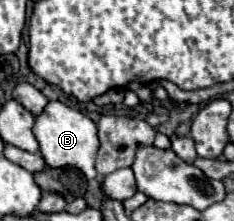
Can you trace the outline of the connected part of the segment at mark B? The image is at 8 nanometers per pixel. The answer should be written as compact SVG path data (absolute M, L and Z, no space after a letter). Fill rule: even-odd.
M49 101L45 109L35 117L33 135L43 147L41 155L47 165L53 165L53 167L69 165L69 167L81 169L87 179L97 177L97 171L93 169L93 153L97 151L97 125L81 111L61 101Z

